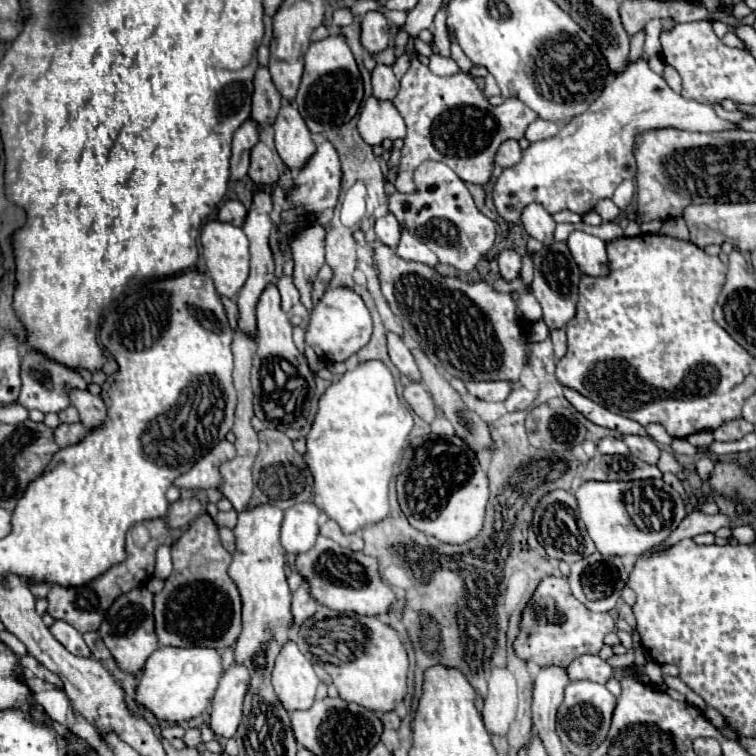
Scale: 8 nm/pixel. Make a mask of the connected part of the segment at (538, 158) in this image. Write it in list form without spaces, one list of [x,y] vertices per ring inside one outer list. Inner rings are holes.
[[[641,57],[621,77],[609,79],[603,93],[585,113],[577,115],[569,125],[563,125],[557,135],[531,143],[521,153],[517,165],[501,171],[493,185],[493,205],[499,217],[517,223],[529,203],[539,203],[551,215],[563,209],[577,215],[589,213],[599,199],[611,197],[621,181],[635,179],[633,137],[661,127],[685,131],[739,129],[735,121],[721,119],[711,105],[675,93],[661,75],[651,71],[647,57]]]

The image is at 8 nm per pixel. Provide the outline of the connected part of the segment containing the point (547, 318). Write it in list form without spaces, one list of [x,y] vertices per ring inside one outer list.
[[[553,243],[549,247],[535,251],[533,261],[535,261],[535,277],[531,283],[531,291],[543,309],[543,321],[549,327],[549,331],[563,329],[575,317],[575,307],[579,301],[577,287],[581,281],[581,271],[573,261],[567,243]]]

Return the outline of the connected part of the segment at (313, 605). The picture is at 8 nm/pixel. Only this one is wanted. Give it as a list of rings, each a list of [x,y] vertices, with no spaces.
[[[305,583],[293,593],[293,601],[291,601],[291,613],[293,613],[293,625],[291,627],[299,627],[305,619],[309,619],[317,609],[317,601],[313,601],[313,597],[309,597],[309,589],[305,589]]]

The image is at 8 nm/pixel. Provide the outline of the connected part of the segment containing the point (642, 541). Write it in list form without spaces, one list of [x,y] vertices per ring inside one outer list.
[[[583,481],[577,491],[575,491],[575,497],[577,497],[577,505],[579,505],[579,515],[587,527],[587,533],[589,537],[593,539],[595,547],[599,553],[605,553],[605,555],[617,555],[617,557],[623,557],[623,555],[643,555],[647,553],[649,549],[657,547],[665,537],[669,537],[669,533],[677,527],[677,519],[675,519],[675,513],[673,513],[673,525],[669,527],[663,527],[661,531],[639,531],[635,527],[635,523],[631,521],[627,509],[625,509],[625,503],[623,503],[623,493],[631,487],[631,481]]]

